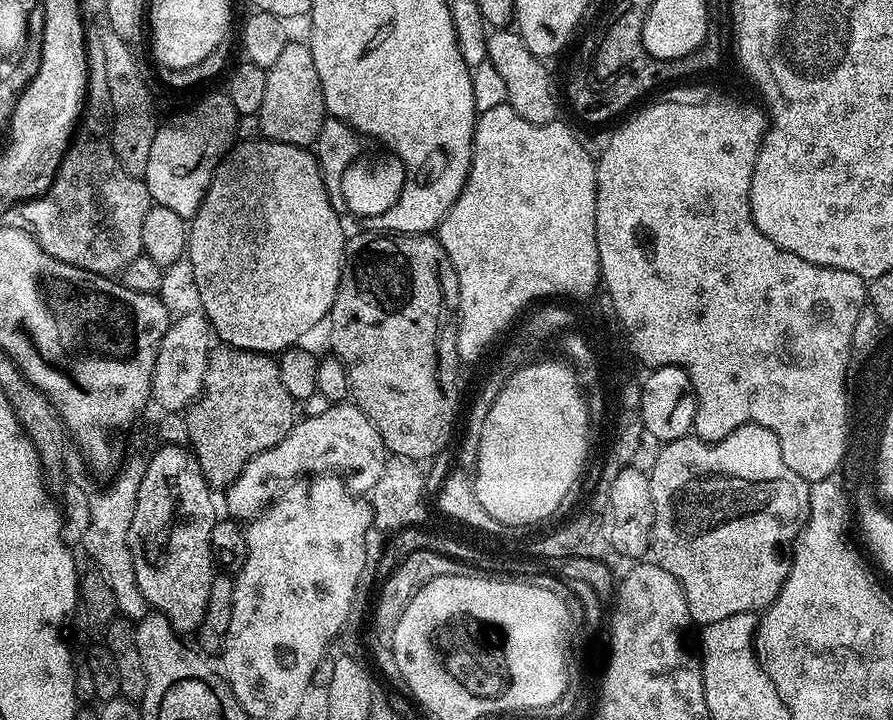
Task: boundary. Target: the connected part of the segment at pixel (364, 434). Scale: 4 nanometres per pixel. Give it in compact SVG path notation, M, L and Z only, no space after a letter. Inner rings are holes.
M355 402L332 404L330 410L325 410L322 414L297 419L295 426L286 434L286 438L282 438L282 442L278 442L278 446L250 458L250 462L246 462L242 474L238 474L238 478L226 489L226 495L228 495L227 515L237 522L251 521L259 516L273 500L277 499L289 485L299 481L296 479L303 472L308 472L307 474L339 474L353 494L371 493L378 478L382 478L385 459L386 449L374 422L370 422L370 418L366 418L366 414L362 414L362 410L357 404Z

